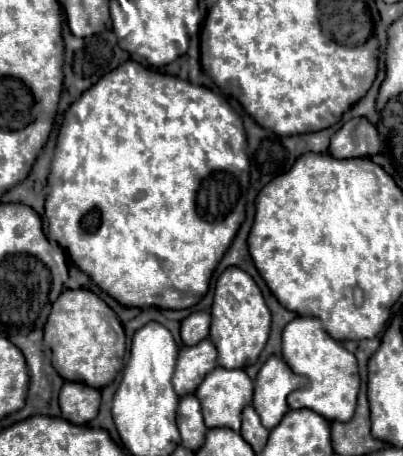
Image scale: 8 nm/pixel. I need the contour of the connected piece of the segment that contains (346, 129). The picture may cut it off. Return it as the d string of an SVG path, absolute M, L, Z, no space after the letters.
M364 117L345 122L334 133L328 149L336 159L370 157L372 151L381 151L381 140L376 127Z

